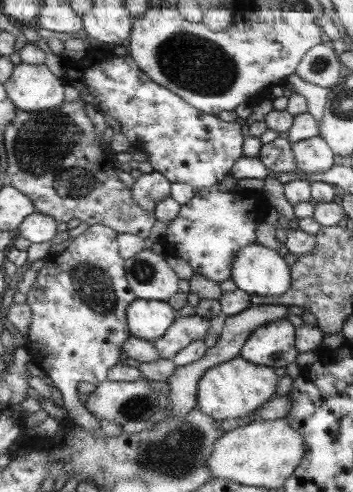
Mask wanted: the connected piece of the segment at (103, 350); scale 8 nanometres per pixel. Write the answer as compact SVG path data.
M107 225L89 226L72 239L60 254L52 255L51 259L45 261L30 291L25 295L25 304L30 308L32 317L22 347L30 355L32 362L59 390L69 422L89 432L99 430L98 420L79 402L76 385L78 382L97 385L108 378L109 370L120 358L118 348L122 348L122 344L130 338L127 309L136 299L133 290L129 288L128 280L124 280L126 270L122 270L122 256L117 251L117 233Z

